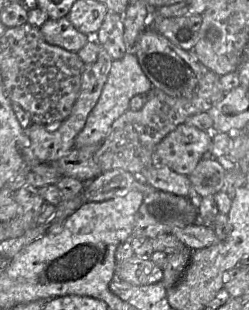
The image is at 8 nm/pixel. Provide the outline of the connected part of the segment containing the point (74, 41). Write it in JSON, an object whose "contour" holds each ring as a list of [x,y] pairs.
{"contour":[[[66,16],[58,19],[49,18],[40,30],[48,43],[72,52],[78,52],[90,37],[77,30]]]}

